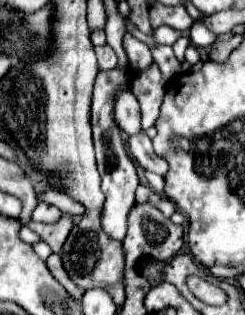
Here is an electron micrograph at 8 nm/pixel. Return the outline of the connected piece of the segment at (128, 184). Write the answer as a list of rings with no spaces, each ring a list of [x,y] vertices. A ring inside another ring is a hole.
[[[114,68],[108,72],[98,72],[96,84],[94,84],[94,98],[92,98],[92,132],[94,132],[94,148],[96,148],[96,160],[98,160],[98,172],[102,176],[102,192],[106,194],[106,202],[102,208],[102,230],[116,242],[122,242],[128,230],[128,214],[134,208],[134,190],[138,188],[138,174],[132,158],[128,156],[120,128],[114,122],[114,92],[118,88],[128,86],[130,76],[126,76],[124,70]]]

